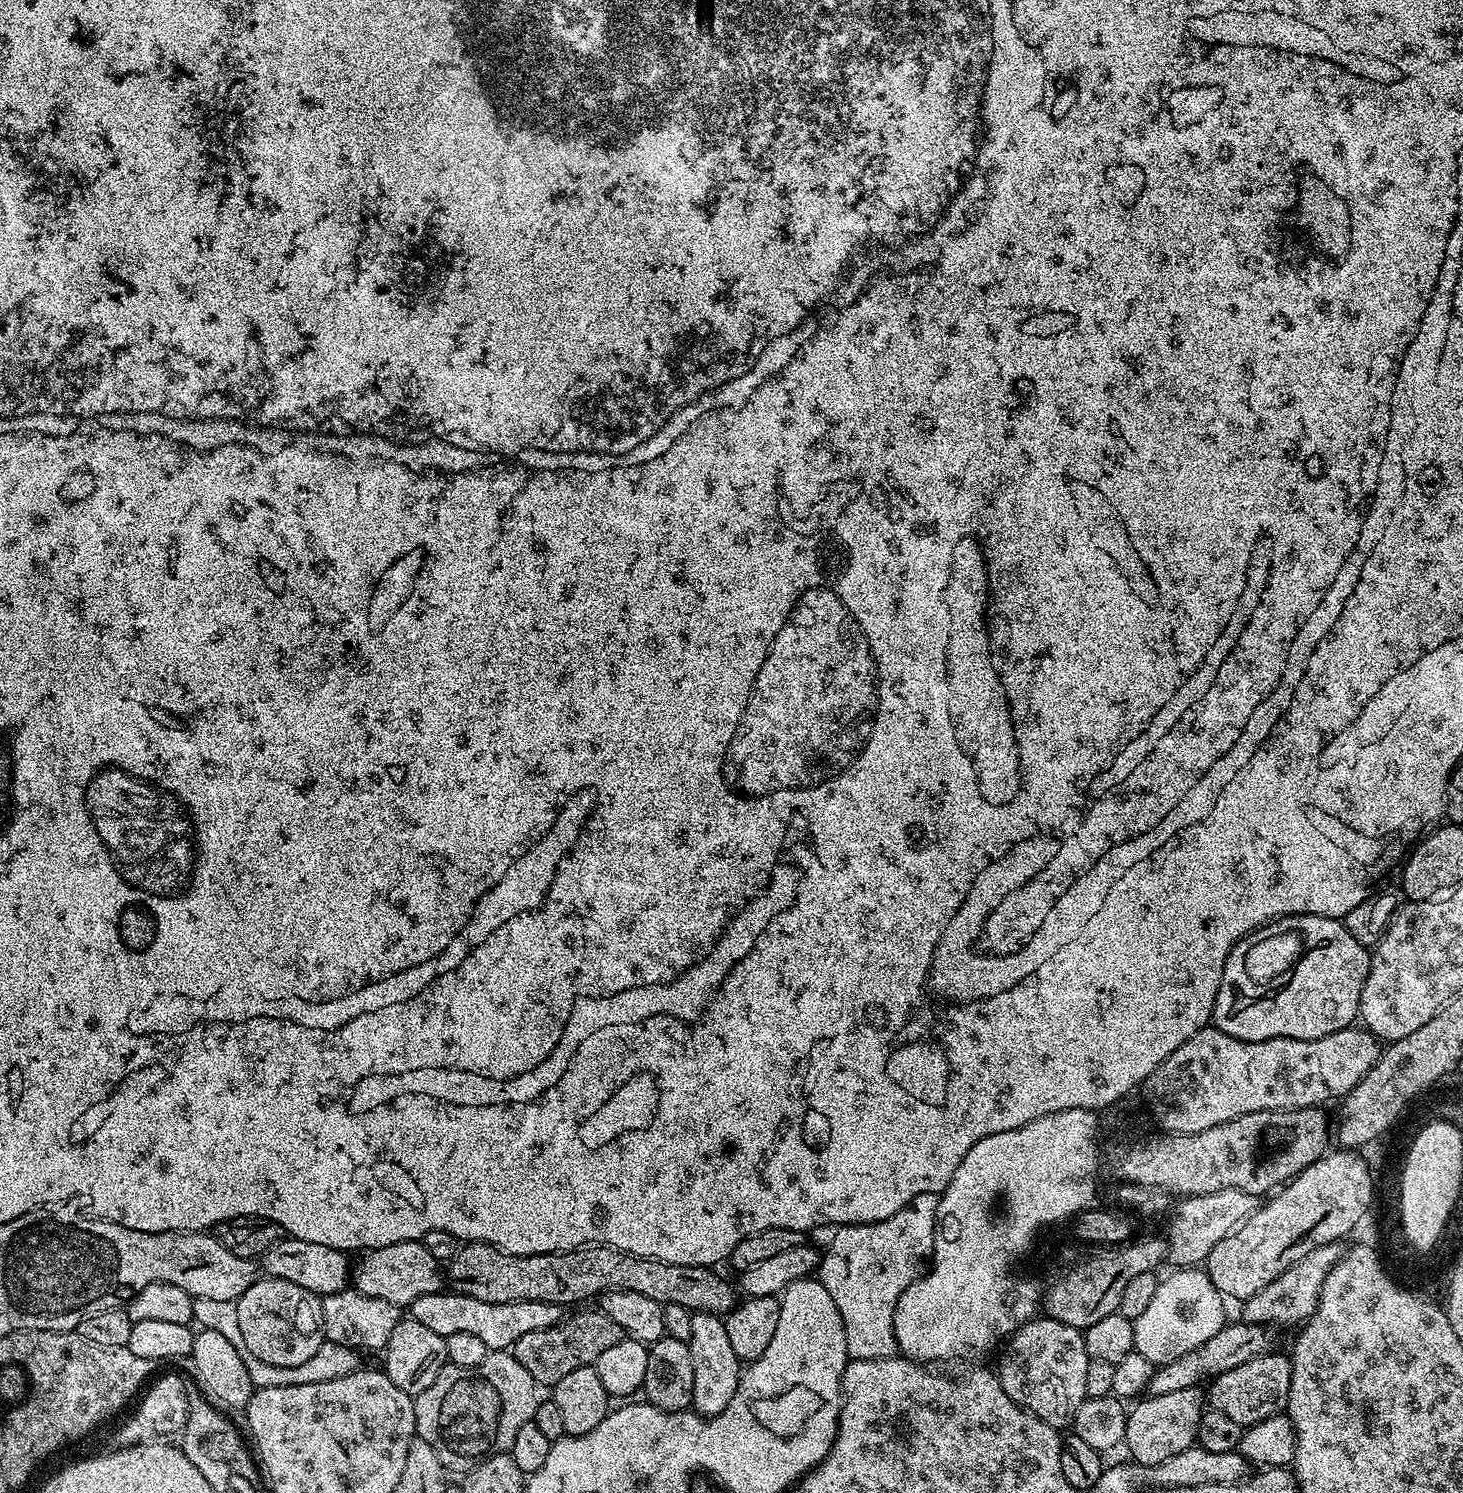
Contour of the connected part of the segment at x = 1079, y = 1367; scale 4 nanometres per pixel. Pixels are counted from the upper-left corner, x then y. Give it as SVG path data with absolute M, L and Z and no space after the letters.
M1037 1318L1028 1324L1023 1324L1018 1331L1007 1337L999 1352L1000 1365L995 1365L994 1371L1000 1377L1002 1390L1010 1394L1010 1398L1018 1407L1025 1408L1027 1412L1042 1418L1042 1422L1046 1422L1051 1428L1067 1429L1078 1414L1078 1406L1082 1406L1082 1402L1088 1399L1086 1374L1090 1361L1083 1331L1074 1326L1066 1326L1066 1322Z

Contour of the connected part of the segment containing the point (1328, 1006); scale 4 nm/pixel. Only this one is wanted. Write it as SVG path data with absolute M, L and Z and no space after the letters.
M1283 916L1281 920L1272 920L1269 924L1263 924L1261 928L1241 938L1230 950L1226 958L1226 966L1222 970L1222 982L1218 986L1218 998L1214 998L1214 1010L1211 1023L1218 1030L1230 1034L1230 1038L1245 1040L1251 1044L1262 1044L1266 1040L1274 1038L1290 1038L1291 1040L1321 1040L1330 1034L1334 1034L1343 1028L1351 1028L1357 1023L1360 1014L1360 999L1362 998L1362 986L1366 986L1366 978L1370 974L1370 962L1372 953L1362 946L1346 930L1346 926L1340 920L1331 920L1325 916Z

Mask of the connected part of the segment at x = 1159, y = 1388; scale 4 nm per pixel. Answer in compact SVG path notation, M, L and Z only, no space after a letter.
M1238 1320L1238 1323L1225 1323L1222 1330L1218 1330L1208 1342L1196 1350L1190 1350L1182 1357L1176 1358L1174 1362L1159 1365L1149 1380L1146 1389L1147 1395L1157 1397L1161 1394L1172 1394L1175 1391L1195 1388L1201 1385L1204 1378L1209 1379L1226 1370L1240 1366L1242 1362L1249 1361L1252 1357L1264 1356L1266 1353L1279 1347L1278 1338L1281 1332L1275 1325L1249 1324L1245 1320Z

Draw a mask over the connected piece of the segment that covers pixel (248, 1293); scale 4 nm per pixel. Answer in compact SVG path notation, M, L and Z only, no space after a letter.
M257 1278L236 1301L236 1317L246 1350L269 1366L302 1366L326 1339L321 1297L282 1278Z

